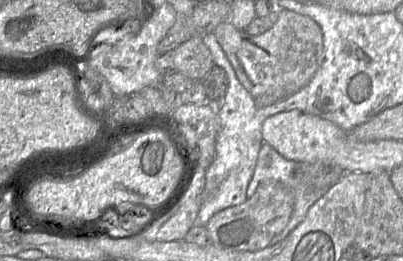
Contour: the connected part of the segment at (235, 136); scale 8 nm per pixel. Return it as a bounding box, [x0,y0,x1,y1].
[196,33,267,225]

